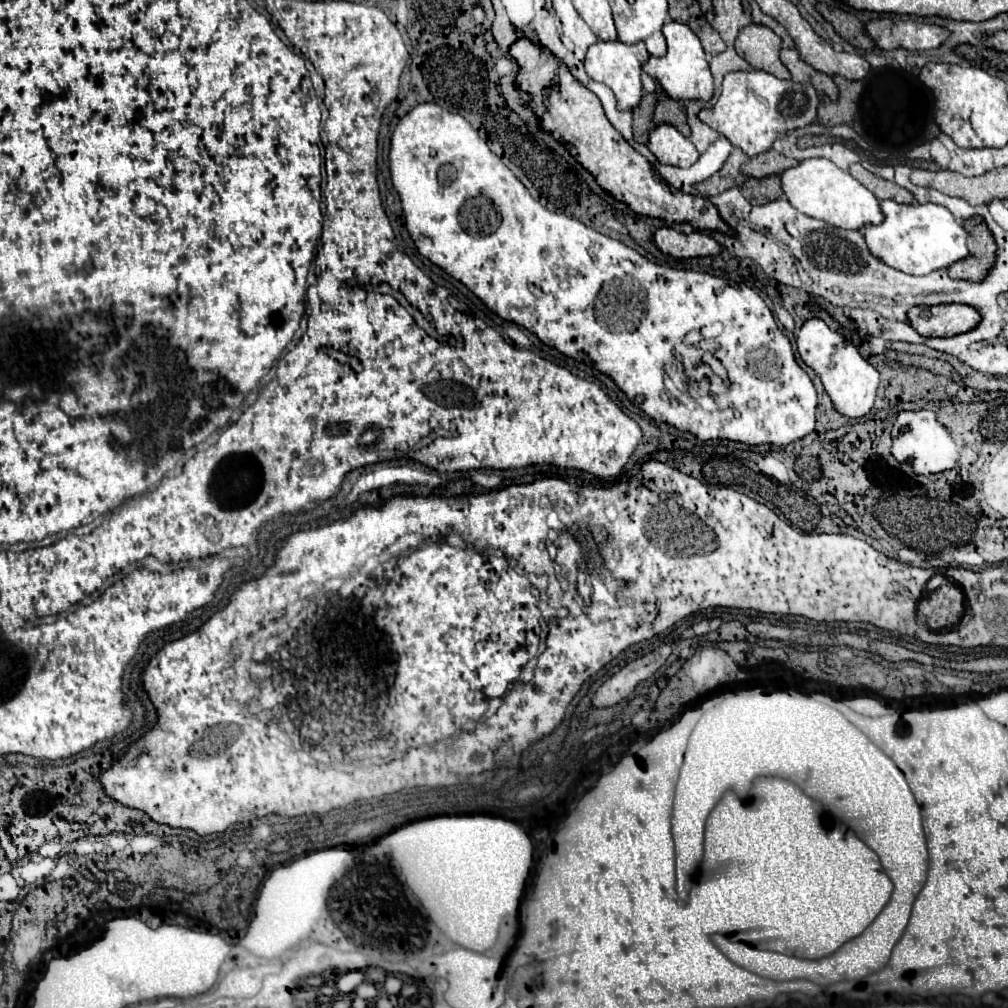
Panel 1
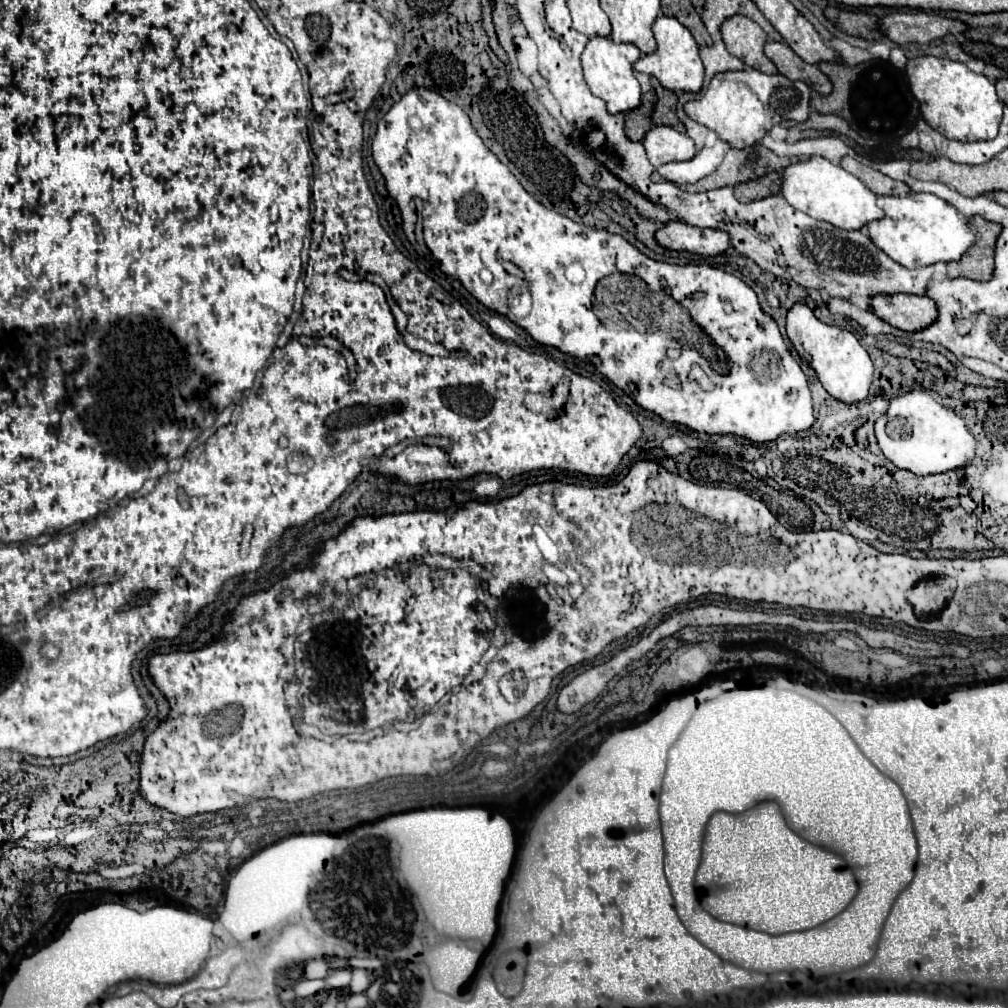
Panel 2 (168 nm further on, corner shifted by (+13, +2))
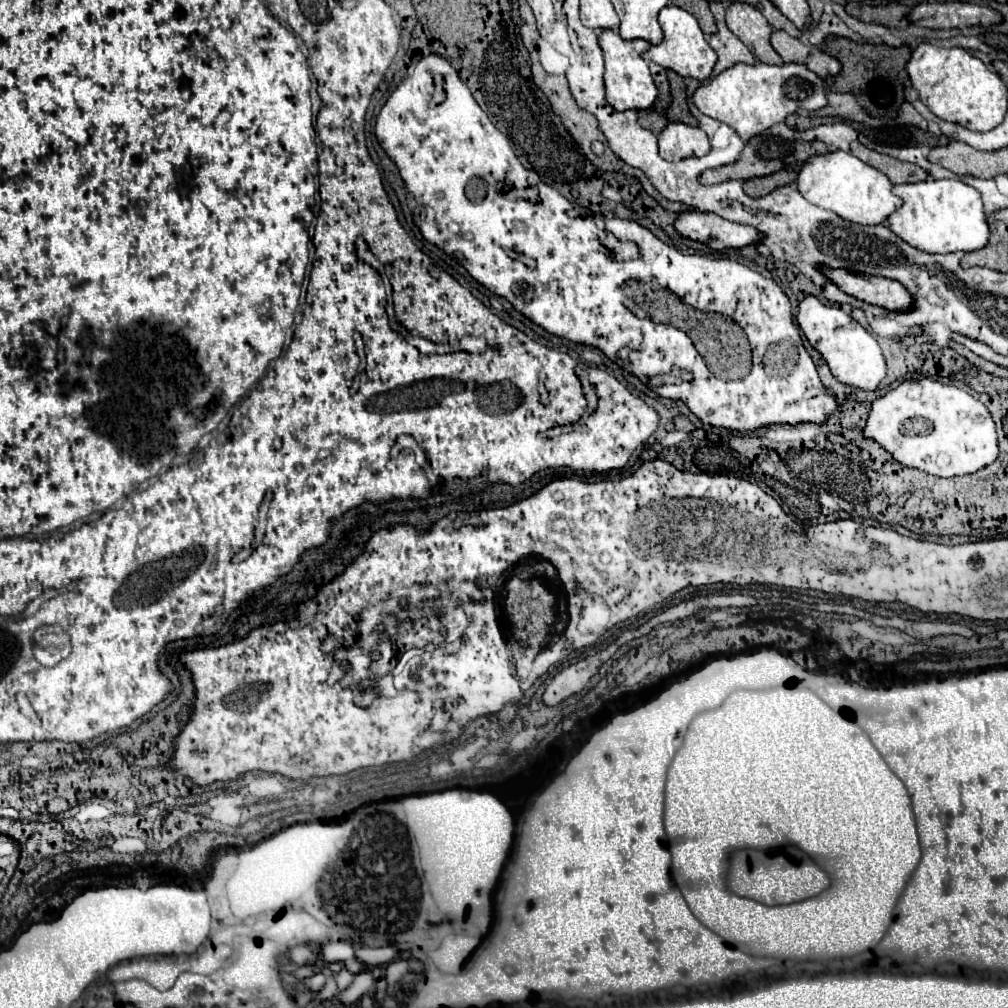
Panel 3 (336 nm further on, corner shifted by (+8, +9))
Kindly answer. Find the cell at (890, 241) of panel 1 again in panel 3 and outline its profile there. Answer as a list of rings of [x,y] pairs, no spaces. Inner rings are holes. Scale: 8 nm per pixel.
[[[932,179],[922,183],[894,185],[894,195],[898,195],[904,205],[888,217],[890,229],[900,235],[912,247],[928,253],[954,253],[954,251],[974,251],[986,247],[990,239],[988,219],[984,215],[982,195],[962,183],[960,179]]]

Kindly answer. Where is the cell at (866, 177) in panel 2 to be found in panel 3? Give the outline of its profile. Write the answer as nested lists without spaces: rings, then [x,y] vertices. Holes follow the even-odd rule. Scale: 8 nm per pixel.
[[[854,141],[850,147],[852,147],[852,155],[856,155],[858,159],[864,159],[864,163],[868,163],[872,167],[880,167],[880,171],[884,171],[884,175],[888,175],[888,179],[892,179],[892,183],[918,183],[918,181],[928,179],[928,173],[918,165],[904,163],[890,155],[872,151],[858,141]]]

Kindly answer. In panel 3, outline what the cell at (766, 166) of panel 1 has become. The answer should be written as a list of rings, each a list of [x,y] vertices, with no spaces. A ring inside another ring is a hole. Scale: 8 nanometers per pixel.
[[[756,135],[752,137],[744,151],[742,151],[742,157],[732,163],[732,165],[724,165],[724,167],[716,167],[716,169],[708,169],[704,171],[698,181],[702,185],[716,185],[716,183],[724,183],[724,181],[730,181],[730,179],[752,179],[752,177],[764,177],[764,175],[772,175],[784,167],[790,167],[794,163],[806,163],[810,157],[814,155],[824,155],[828,153],[828,145],[822,143],[822,141],[796,141],[796,139],[782,139],[782,137],[774,137],[774,135]]]

